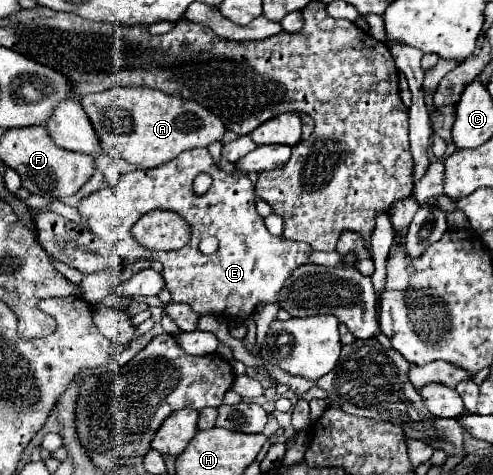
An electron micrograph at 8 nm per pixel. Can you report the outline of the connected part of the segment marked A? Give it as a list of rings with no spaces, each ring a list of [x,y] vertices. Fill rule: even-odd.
[[[118,87],[102,93],[82,95],[80,103],[90,117],[104,149],[112,157],[122,157],[140,169],[164,165],[188,149],[208,147],[214,141],[222,141],[226,133],[226,125],[200,103],[152,89]],[[186,103],[192,103],[192,109],[186,109]]]

